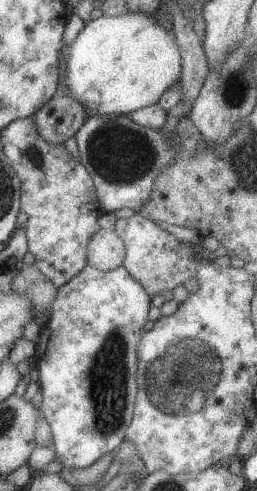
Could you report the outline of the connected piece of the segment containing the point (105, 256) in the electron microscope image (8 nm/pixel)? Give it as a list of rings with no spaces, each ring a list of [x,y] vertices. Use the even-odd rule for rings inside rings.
[[[100,229],[88,245],[87,265],[101,271],[117,269],[124,264],[126,249],[115,230]]]

